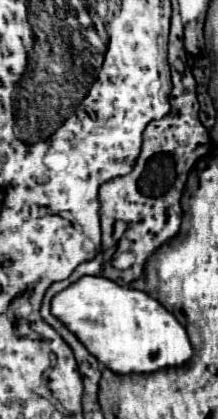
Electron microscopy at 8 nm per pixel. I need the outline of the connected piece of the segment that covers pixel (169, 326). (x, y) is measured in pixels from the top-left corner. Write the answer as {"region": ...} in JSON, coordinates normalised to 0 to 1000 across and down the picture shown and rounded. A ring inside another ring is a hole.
{"region":[[[376,661],[294,695],[275,695],[239,714],[239,752],[284,761],[339,800],[376,814],[376,823],[505,885],[541,895],[587,890],[706,890],[752,876],[826,876],[881,852],[881,823],[853,800],[853,785],[807,766],[789,747],[771,747],[716,714],[670,704],[661,695],[578,690],[532,680],[505,666],[477,661]]]}

